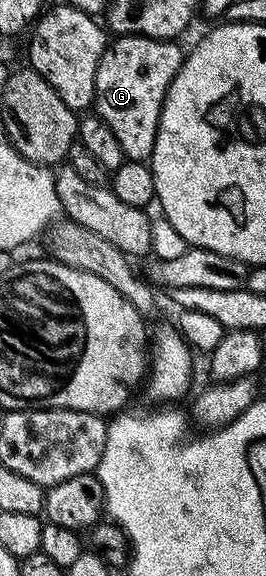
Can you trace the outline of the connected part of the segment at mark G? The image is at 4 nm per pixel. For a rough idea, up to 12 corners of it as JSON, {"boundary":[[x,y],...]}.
{"boundary":[[116,35],[93,112],[126,159],[150,161],[175,40]]}

